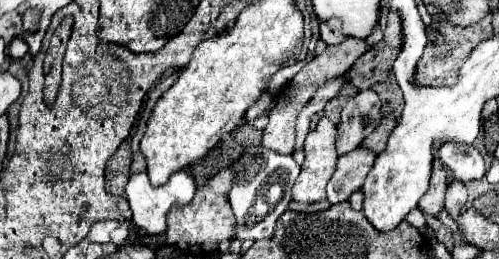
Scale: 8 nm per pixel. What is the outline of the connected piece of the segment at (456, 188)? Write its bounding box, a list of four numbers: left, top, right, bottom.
[445,180,466,219]

